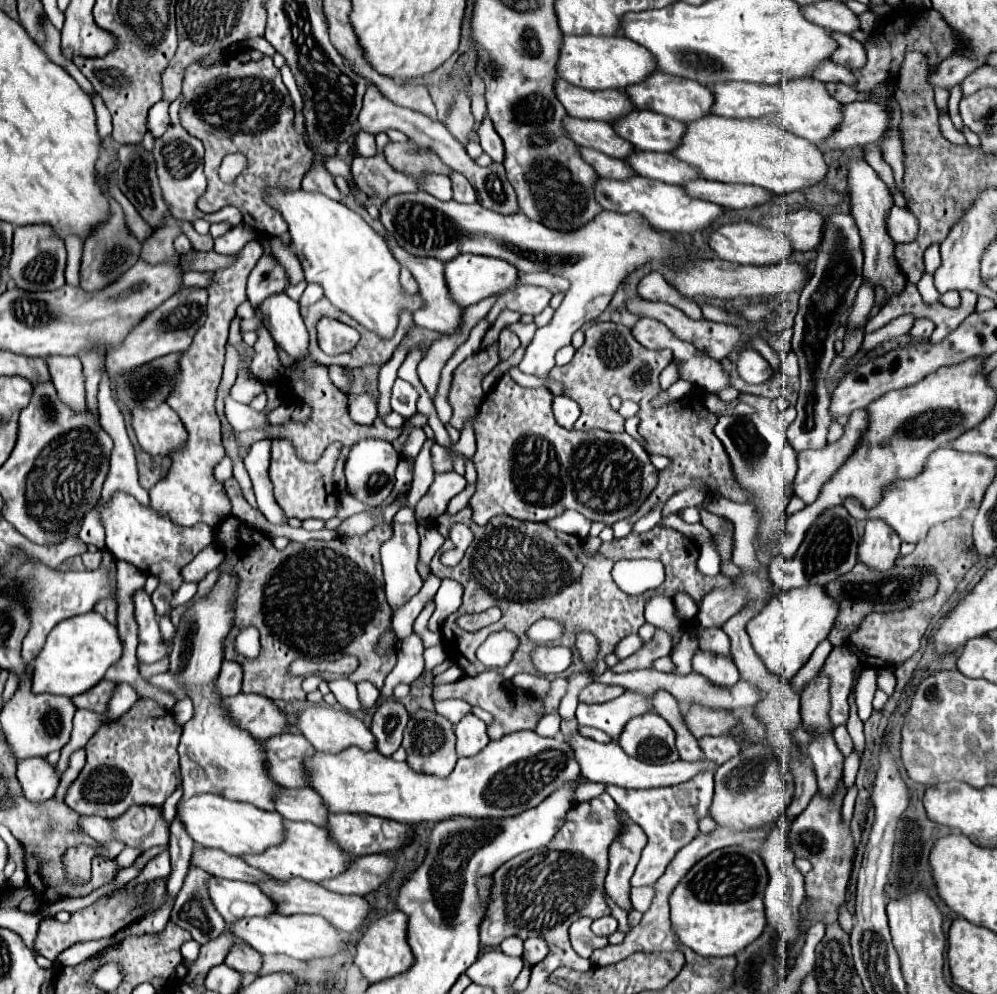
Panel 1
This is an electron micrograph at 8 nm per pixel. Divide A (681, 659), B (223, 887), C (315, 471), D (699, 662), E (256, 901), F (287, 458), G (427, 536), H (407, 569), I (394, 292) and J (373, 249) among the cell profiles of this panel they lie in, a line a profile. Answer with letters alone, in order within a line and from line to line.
A
B E
C F
D
G
H
I J

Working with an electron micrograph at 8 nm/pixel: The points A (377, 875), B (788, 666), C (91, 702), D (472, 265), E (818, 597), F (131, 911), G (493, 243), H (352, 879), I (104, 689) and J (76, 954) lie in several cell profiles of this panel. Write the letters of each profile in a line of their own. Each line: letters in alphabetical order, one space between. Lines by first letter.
A H
B E
C I
D
F
G
J

